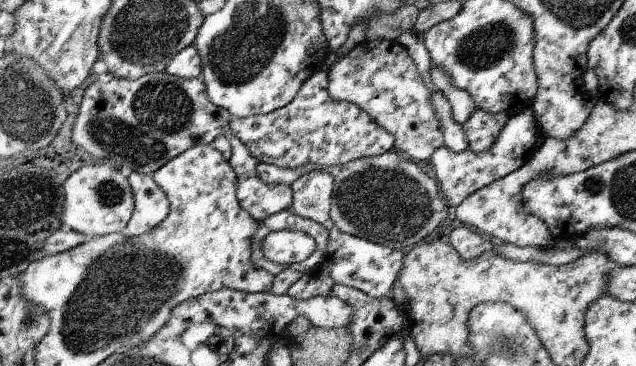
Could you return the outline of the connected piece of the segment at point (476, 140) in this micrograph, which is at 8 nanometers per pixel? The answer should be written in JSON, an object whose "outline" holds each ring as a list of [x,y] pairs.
{"outline":[[[474,108],[467,120],[460,125],[465,134],[467,149],[475,153],[492,148],[502,128],[508,124],[506,113],[489,113]]]}

